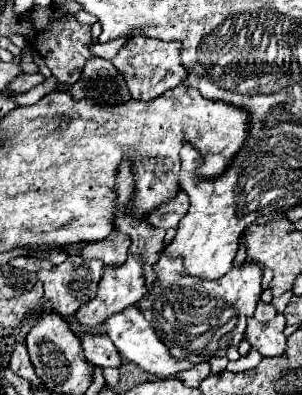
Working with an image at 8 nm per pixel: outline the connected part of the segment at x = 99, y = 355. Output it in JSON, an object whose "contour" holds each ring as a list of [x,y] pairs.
{"contour":[[[87,332],[81,336],[81,346],[85,350],[85,358],[95,366],[119,366],[121,356],[107,334],[103,332]]]}

